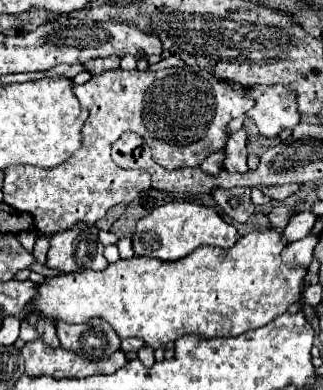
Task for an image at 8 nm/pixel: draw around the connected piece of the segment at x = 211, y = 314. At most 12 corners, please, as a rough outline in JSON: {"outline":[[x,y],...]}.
{"outline":[[289,207],[231,249],[45,277],[37,321],[159,349],[235,337],[299,301]]}

